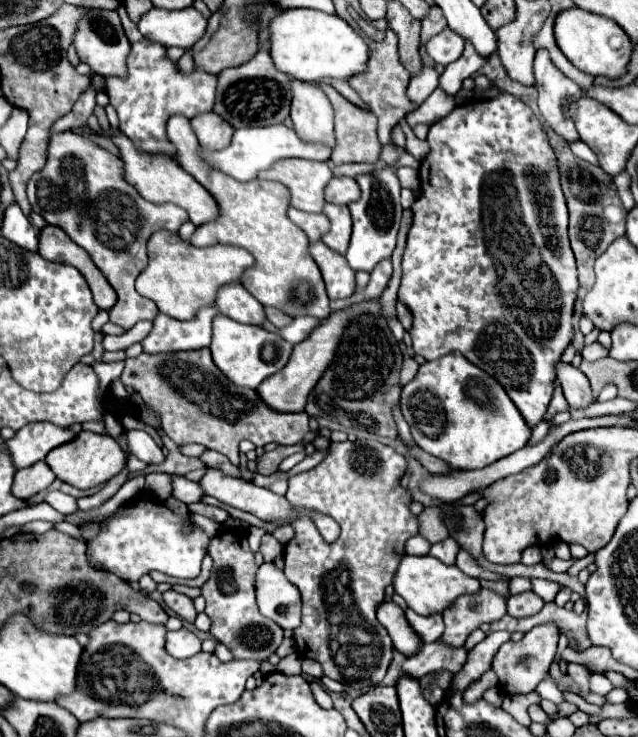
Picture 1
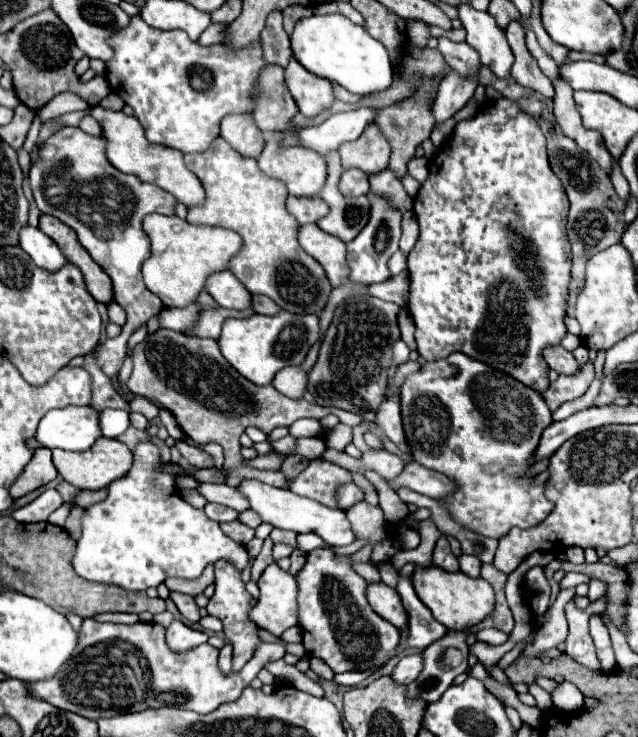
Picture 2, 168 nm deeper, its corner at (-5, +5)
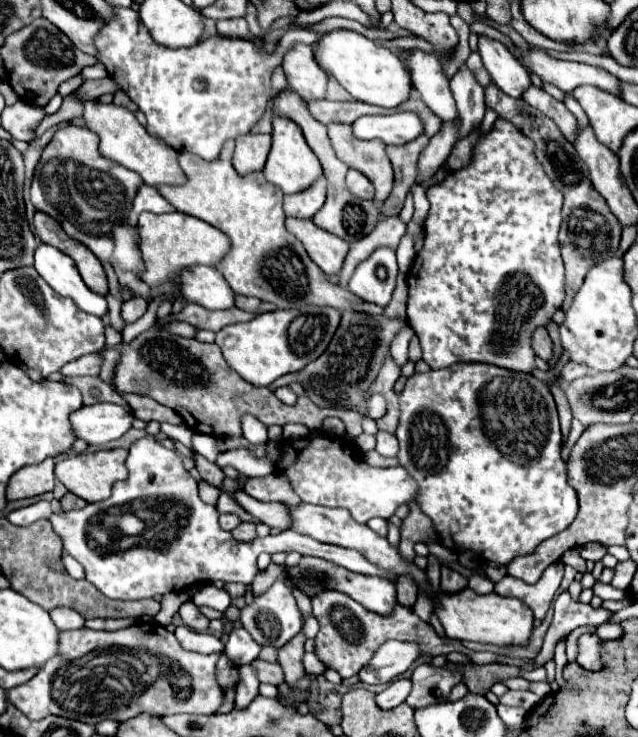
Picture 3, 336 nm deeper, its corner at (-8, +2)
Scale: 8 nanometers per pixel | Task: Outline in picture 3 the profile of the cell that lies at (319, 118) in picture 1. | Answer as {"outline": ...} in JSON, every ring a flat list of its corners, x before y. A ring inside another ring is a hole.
{"outline":[[297,43,283,57,285,77,291,89,299,93,303,101,325,99,327,93,327,73,315,63,313,47]]}

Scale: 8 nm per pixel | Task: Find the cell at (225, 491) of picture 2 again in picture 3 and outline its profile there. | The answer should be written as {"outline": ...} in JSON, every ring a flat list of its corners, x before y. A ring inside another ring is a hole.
{"outline":[[235,491,231,495,249,515,253,515,255,519,267,523,269,527,277,527,281,531,289,529,287,527,287,509,281,503,263,503,253,499,251,495,247,495,245,491]]}

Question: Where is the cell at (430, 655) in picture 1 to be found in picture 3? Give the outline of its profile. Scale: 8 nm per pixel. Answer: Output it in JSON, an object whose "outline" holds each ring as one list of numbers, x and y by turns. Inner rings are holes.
{"outline":[[407,677,395,679,385,691,381,691,381,693,377,695,379,707,383,707,383,709,397,707,399,703,403,703,403,701,407,699,409,691,411,691,411,679,407,679]]}

